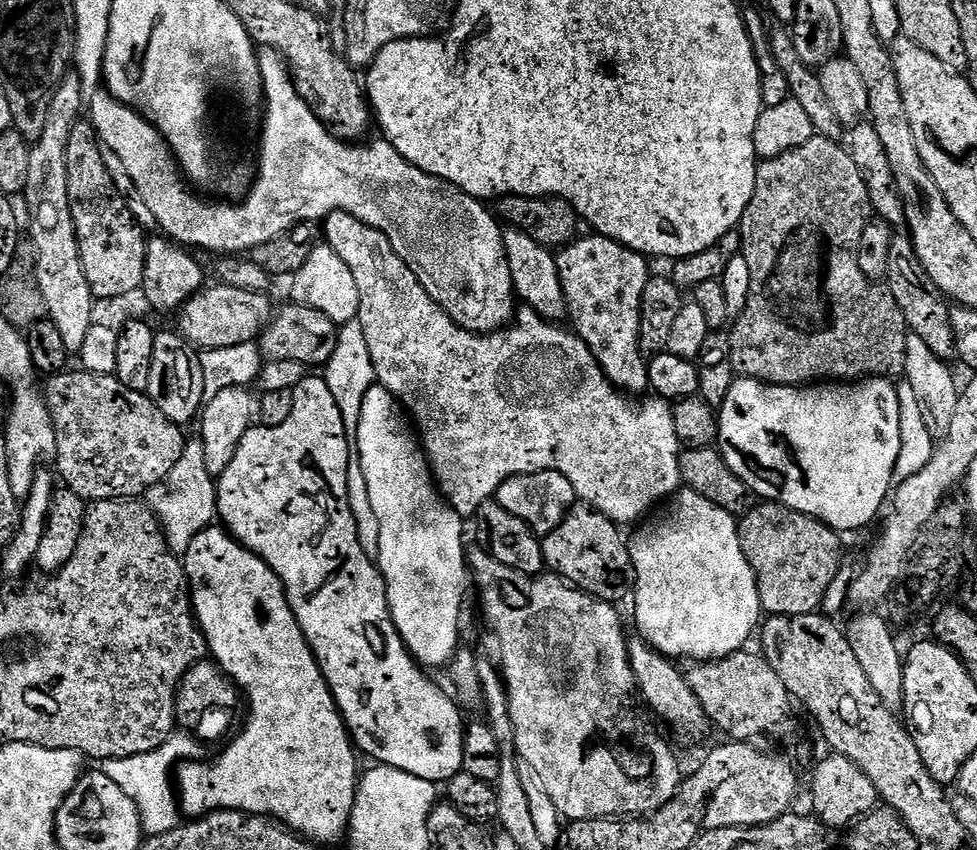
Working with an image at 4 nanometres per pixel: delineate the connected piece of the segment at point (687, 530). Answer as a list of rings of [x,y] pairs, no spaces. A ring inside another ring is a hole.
[[[684,486],[636,530],[628,540],[636,596],[635,631],[664,656],[681,656],[687,662],[721,660],[741,651],[752,631],[757,631],[762,609],[756,575],[742,550],[737,517],[722,510],[722,506],[714,506],[710,498],[702,498],[693,488]]]

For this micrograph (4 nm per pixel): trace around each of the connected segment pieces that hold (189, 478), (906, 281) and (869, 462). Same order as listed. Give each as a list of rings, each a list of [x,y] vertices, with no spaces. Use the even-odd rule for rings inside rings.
[[[185,450],[182,458],[178,458],[178,463],[174,465],[174,470],[170,470],[164,481],[147,492],[146,503],[159,520],[163,537],[167,540],[167,551],[172,554],[184,553],[193,538],[214,520],[216,480],[213,472],[206,466],[203,451]]]
[[[907,235],[893,238],[892,245],[888,248],[888,281],[886,281],[886,286],[894,294],[894,300],[898,302],[898,306],[906,318],[909,333],[922,338],[922,342],[926,342],[926,346],[930,346],[930,350],[934,350],[934,354],[938,354],[940,360],[955,361],[957,359],[956,339],[954,338],[950,301],[944,295],[943,290],[932,281],[930,274],[924,272],[921,264],[913,262],[911,259],[909,259],[910,261],[900,260],[900,256],[912,258],[915,255],[916,248]]]
[[[737,378],[730,386],[730,394],[726,394],[726,402],[718,409],[720,422],[720,434],[718,437],[718,451],[746,482],[746,486],[761,501],[783,504],[785,508],[793,508],[795,512],[801,512],[812,516],[815,520],[821,520],[823,524],[829,524],[837,533],[852,532],[855,528],[864,528],[880,512],[880,507],[885,507],[894,485],[894,462],[898,462],[898,446],[900,445],[900,399],[896,393],[897,385],[888,378],[861,378],[855,382],[817,382],[811,386],[789,386],[786,384],[765,384],[762,380],[749,380]]]

